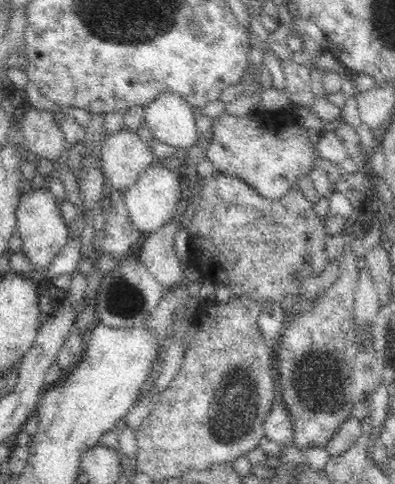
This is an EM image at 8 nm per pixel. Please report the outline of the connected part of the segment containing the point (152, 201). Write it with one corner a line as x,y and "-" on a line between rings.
158,161
145,171
142,177
132,186
123,191
124,202
133,227
143,237
153,235
157,229
165,227
176,212
177,203
183,198
185,183
182,174
171,173
159,168

